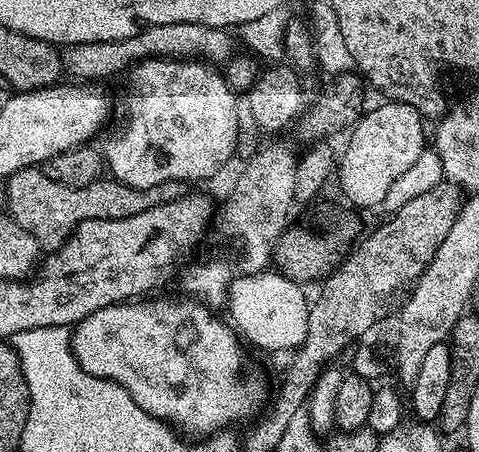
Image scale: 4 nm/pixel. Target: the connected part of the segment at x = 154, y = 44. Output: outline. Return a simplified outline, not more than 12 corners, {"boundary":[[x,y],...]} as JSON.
{"boundary":[[158,24],[134,36],[62,50],[65,75],[84,84],[148,58],[223,64],[227,29]]}

